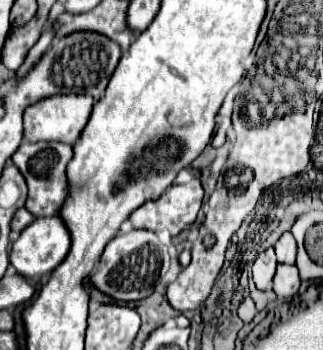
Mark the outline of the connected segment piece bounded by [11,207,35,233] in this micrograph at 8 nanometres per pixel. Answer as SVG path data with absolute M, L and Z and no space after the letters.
M25 207L19 209L19 211L15 213L13 221L11 221L11 231L13 231L13 233L21 233L33 219L35 219L35 217L33 217Z

